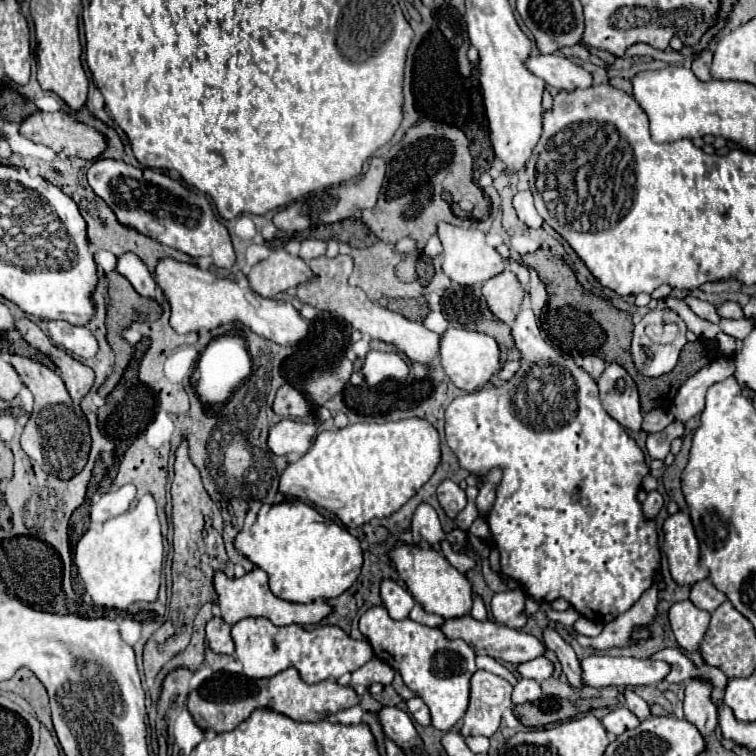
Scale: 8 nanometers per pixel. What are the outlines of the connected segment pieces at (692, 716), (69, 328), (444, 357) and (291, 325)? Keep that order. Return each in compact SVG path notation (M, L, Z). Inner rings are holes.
M690 680L684 690L684 716L702 732L704 738L708 738L718 724L718 706L712 692L714 688L710 688L706 680Z
M46 320L44 328L54 346L64 348L78 358L92 358L98 352L98 342L88 326L74 326L64 320Z
M448 328L446 334L442 336L440 362L442 362L444 372L454 382L454 386L464 390L464 392L474 392L474 390L482 388L502 368L500 348L498 348L494 338L490 338L486 334L480 334L480 332L460 330L460 328Z
M160 258L152 276L156 284L162 288L166 300L170 302L170 308L172 308L170 326L180 334L212 330L220 324L230 324L230 322L240 322L252 328L252 332L268 340L274 340L282 346L296 344L308 334L306 322L290 302L262 298L252 288L242 288L240 284L228 278L216 278L214 272L202 270L194 264L178 262L172 258Z

